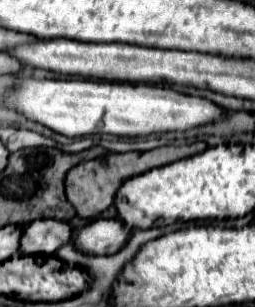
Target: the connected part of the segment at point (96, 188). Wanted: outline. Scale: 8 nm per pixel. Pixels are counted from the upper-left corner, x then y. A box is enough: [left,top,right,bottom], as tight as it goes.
[65,147,191,219]

